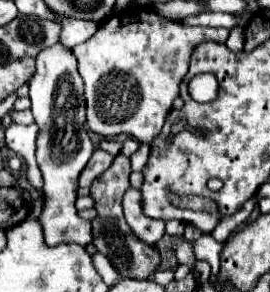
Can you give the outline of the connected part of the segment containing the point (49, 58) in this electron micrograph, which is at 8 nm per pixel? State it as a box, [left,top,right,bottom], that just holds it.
[29,42,95,246]

